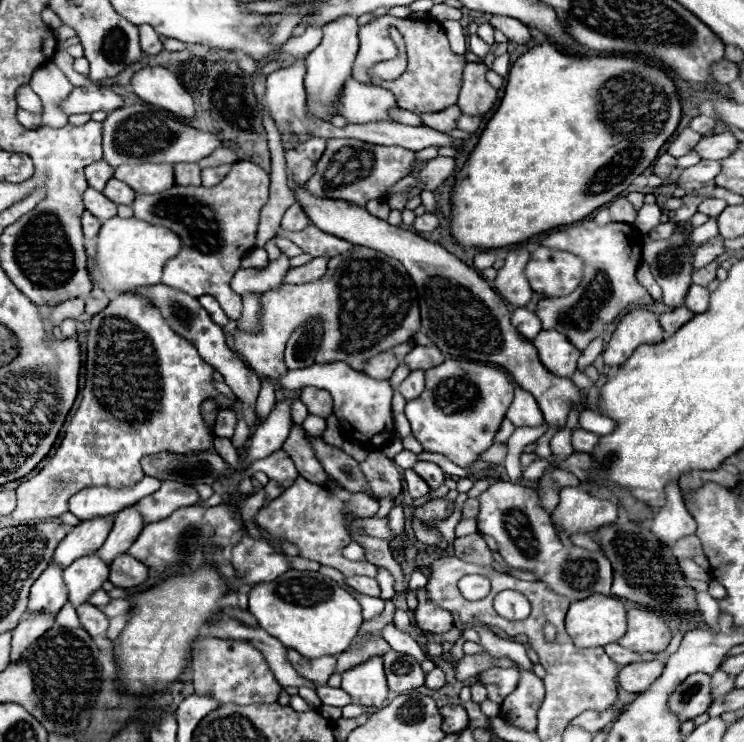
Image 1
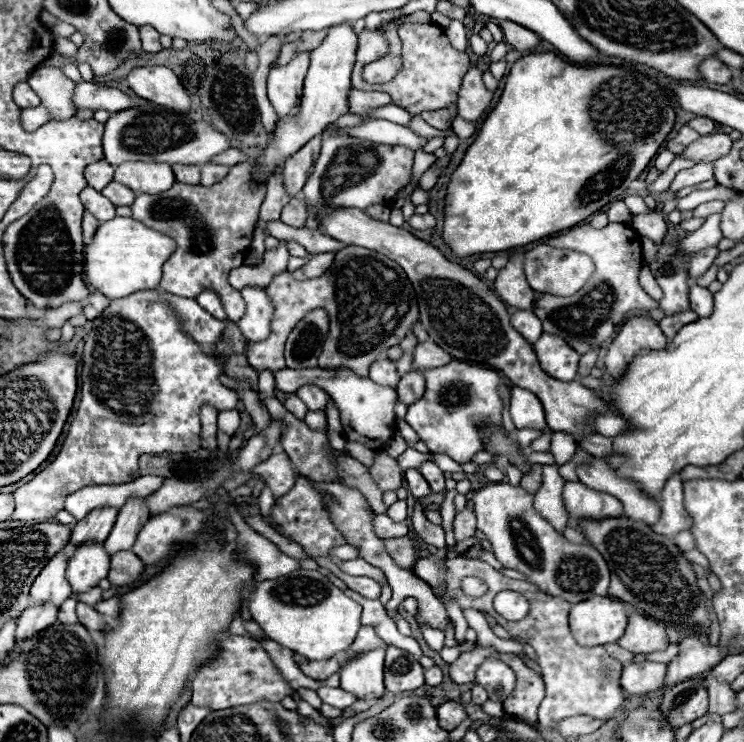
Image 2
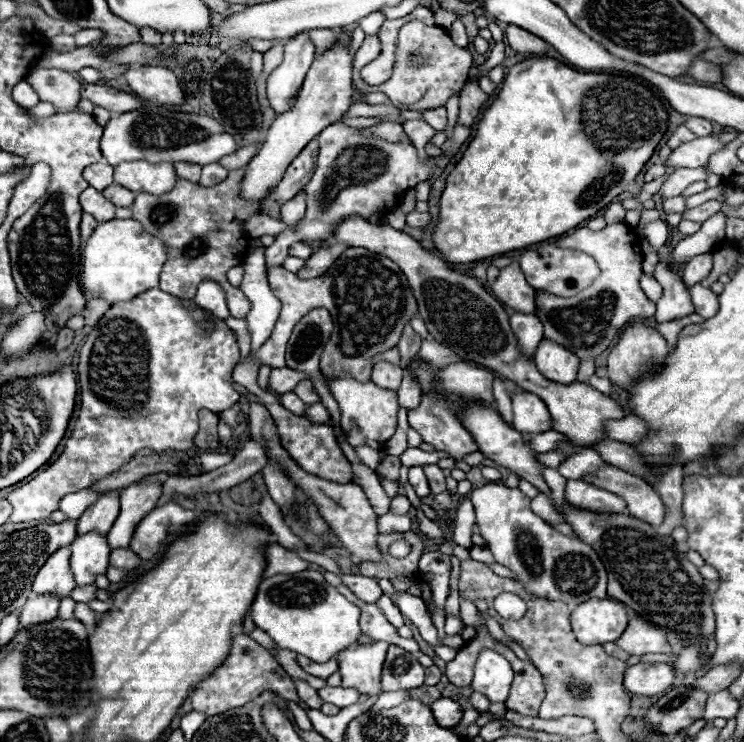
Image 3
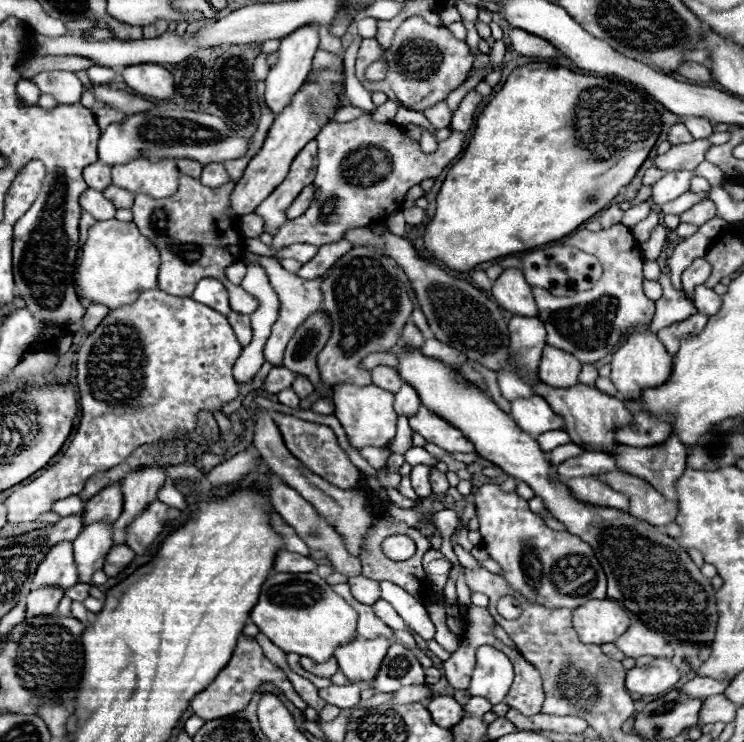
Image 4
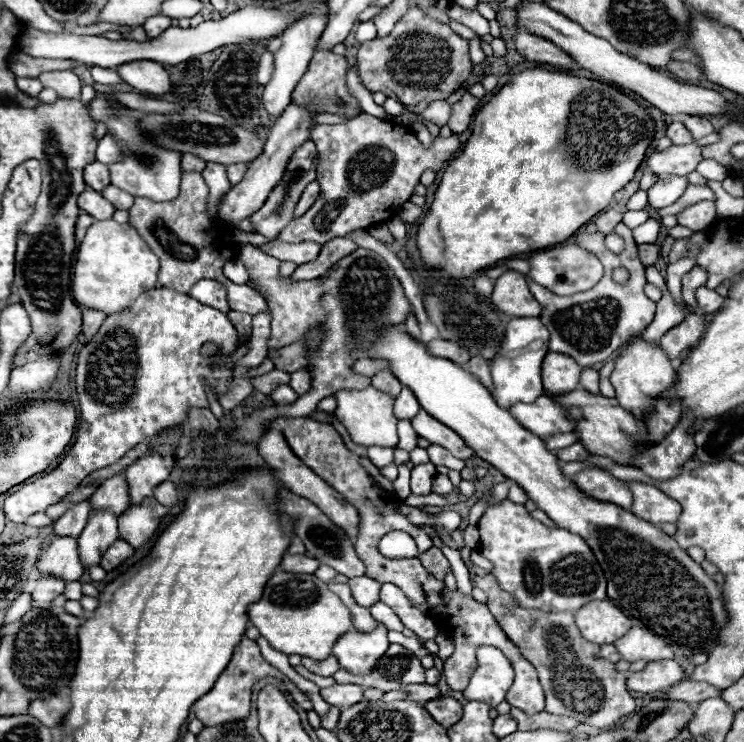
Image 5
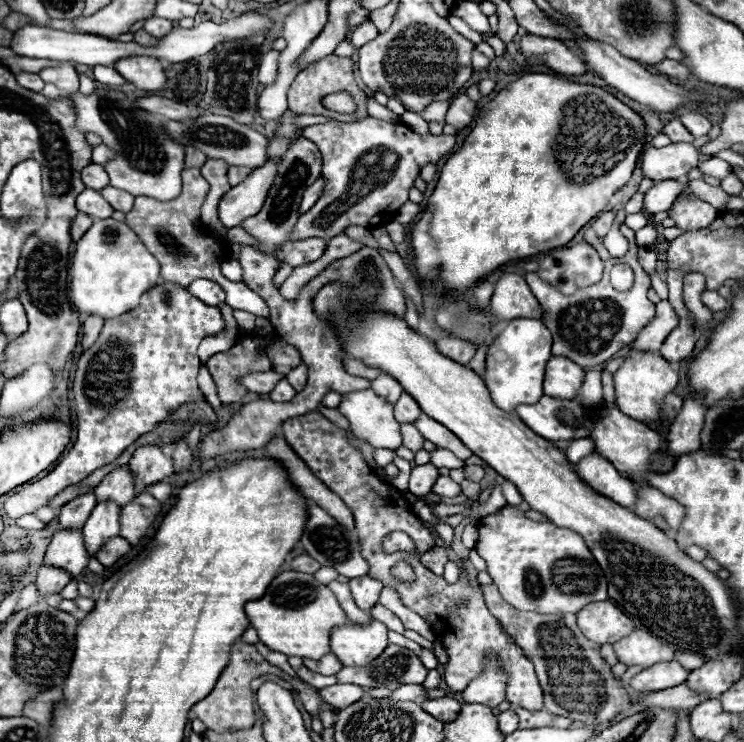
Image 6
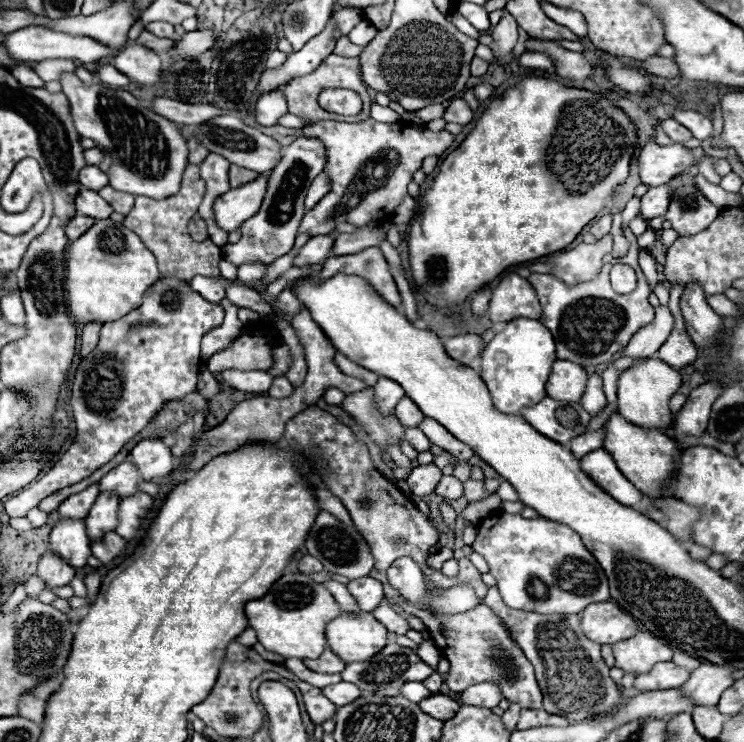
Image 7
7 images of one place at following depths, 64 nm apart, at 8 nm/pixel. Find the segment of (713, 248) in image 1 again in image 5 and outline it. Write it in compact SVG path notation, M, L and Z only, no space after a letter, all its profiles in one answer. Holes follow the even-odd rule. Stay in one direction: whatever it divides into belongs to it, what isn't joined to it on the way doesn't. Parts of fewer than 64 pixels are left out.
M694 266L690 272L686 272L682 276L682 296L684 296L684 302L692 308L696 308L696 298L694 298L694 292L706 284L706 278L708 278L708 272L700 266Z

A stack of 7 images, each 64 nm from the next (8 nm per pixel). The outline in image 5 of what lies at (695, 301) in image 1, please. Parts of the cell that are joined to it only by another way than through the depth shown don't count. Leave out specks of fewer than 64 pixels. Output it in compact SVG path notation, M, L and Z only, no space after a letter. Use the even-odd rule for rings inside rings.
M698 288L696 300L698 300L698 312L702 312L702 314L714 314L724 306L724 296L720 296L708 288Z

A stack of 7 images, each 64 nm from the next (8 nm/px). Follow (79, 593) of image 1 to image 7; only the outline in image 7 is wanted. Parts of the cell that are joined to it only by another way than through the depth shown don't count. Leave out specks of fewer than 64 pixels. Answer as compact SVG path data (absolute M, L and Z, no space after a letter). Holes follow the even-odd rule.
M100 494L90 510L90 514L86 516L86 524L88 524L88 538L92 540L100 540L100 536L106 536L108 532L116 530L116 520L118 520L118 496L116 494Z

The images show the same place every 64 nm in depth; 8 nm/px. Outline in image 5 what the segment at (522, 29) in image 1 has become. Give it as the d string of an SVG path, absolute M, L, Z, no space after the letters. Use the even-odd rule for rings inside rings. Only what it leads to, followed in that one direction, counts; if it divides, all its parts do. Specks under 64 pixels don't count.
M516 32L514 44L516 44L516 50L528 60L546 62L546 64L556 66L558 70L574 70L576 68L574 60L564 50L560 50L556 44L540 38L540 36L534 36L528 32Z

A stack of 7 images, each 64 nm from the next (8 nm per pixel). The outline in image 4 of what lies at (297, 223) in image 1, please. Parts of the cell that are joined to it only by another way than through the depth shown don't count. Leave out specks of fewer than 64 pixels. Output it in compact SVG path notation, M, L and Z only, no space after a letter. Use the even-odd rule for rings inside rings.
M306 186L306 188L300 192L300 196L298 196L290 206L288 206L288 212L286 212L288 220L302 216L302 214L306 212L306 208L310 206L312 196L314 196L314 188L312 188L312 186Z

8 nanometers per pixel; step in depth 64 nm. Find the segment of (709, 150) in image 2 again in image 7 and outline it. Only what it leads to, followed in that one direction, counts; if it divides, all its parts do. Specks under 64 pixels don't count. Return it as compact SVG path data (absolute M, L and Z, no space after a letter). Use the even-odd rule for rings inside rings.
M648 142L638 156L640 178L648 186L668 184L672 176L686 172L692 164L696 164L694 154L684 144L658 146L654 142Z

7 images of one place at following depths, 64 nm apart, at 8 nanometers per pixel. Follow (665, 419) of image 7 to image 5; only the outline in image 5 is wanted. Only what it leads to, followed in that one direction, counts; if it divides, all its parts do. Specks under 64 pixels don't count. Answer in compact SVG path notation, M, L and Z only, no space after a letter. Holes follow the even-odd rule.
M640 336L632 338L626 348L618 354L614 360L614 372L610 374L610 382L616 388L616 398L620 400L620 406L628 412L640 410L640 412L652 412L656 396L662 394L662 390L668 390L674 384L676 370L672 368L670 358L664 354L664 350L658 344L648 344L646 340L640 340Z

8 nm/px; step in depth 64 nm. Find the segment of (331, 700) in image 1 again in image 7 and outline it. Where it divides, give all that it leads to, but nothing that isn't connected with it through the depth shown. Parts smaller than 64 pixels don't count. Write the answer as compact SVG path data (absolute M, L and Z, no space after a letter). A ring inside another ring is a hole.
M340 682L340 684L332 684L328 688L322 688L324 696L328 696L328 700L332 700L332 704L336 706L344 706L350 704L352 700L360 698L360 688L356 684L350 682Z

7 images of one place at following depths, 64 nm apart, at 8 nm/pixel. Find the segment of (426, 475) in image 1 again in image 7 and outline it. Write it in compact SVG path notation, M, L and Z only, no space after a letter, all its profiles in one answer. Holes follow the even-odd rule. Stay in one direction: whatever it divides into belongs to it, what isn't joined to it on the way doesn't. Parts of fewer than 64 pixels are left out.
M442 476L434 492L446 500L456 500L462 496L462 482L456 480L454 476Z

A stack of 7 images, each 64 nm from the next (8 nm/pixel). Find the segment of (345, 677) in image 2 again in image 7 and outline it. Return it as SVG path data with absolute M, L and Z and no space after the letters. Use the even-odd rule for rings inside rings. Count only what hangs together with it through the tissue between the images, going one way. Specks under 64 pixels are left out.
M342 614L326 626L328 646L346 664L356 660L370 660L384 648L388 630L370 614Z

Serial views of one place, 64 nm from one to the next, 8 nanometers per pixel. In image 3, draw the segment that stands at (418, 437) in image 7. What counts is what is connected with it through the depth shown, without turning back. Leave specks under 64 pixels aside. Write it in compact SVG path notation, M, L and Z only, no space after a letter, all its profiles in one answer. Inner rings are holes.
M400 408L398 410L398 428L396 434L386 442L386 454L392 456L400 456L402 452L408 450L408 442L406 442L406 430L408 430L408 422L406 422L406 410Z

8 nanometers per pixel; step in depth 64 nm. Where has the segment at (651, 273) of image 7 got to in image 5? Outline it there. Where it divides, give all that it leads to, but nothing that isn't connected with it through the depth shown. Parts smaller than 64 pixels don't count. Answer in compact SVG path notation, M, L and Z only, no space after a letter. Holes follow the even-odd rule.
M640 244L640 260L644 266L652 266L660 254L658 244Z

